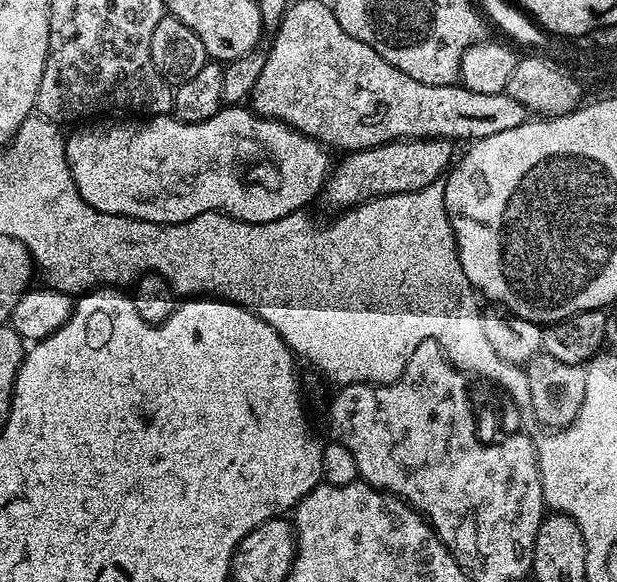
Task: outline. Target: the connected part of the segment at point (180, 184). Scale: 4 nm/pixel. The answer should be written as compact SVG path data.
M224 107L217 111L217 115L197 123L181 121L174 115L168 115L146 119L99 119L94 123L80 124L76 129L79 130L67 137L67 162L69 171L73 175L73 183L81 195L81 199L85 199L85 203L89 203L102 213L135 217L139 221L148 221L158 225L185 223L202 213L225 213L228 217L236 217L238 221L254 225L276 221L285 215L293 215L306 210L308 208L306 205L314 197L316 200L322 194L323 185L333 172L332 154L326 145L313 140L312 137L306 137L304 133L291 129L284 121L274 121L272 117L260 117L258 113L247 107Z

